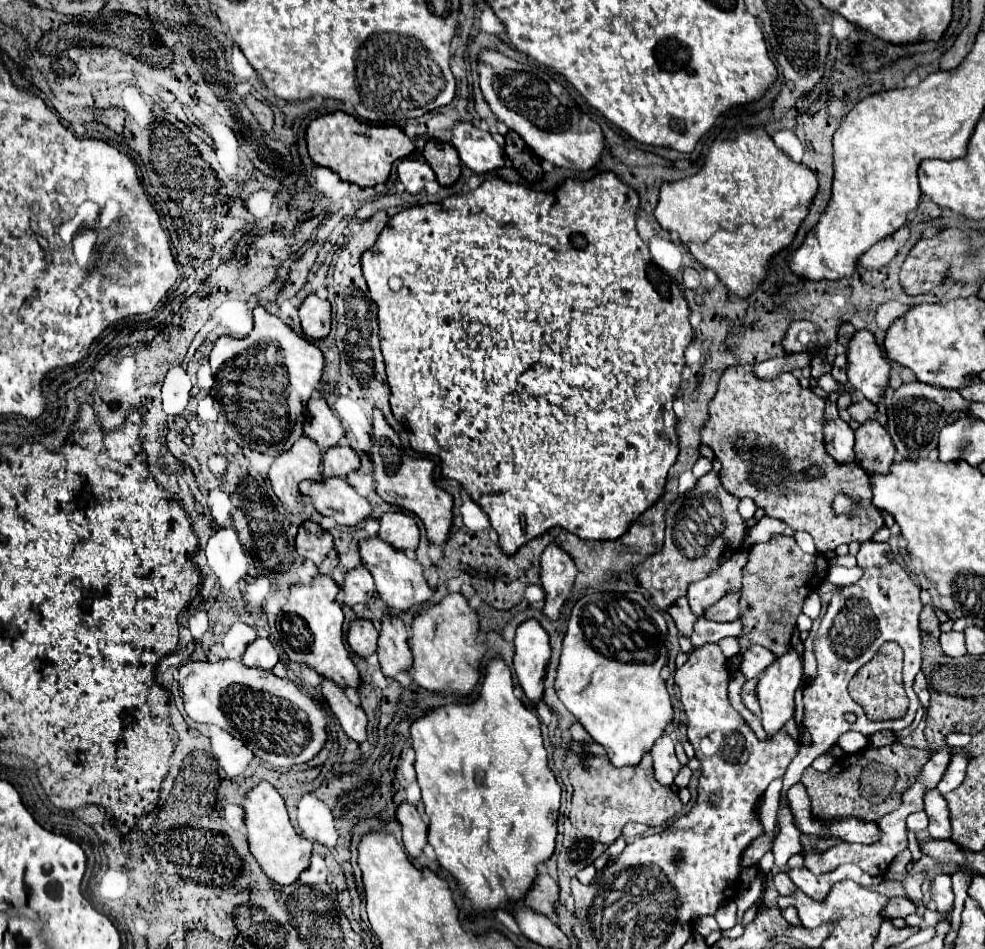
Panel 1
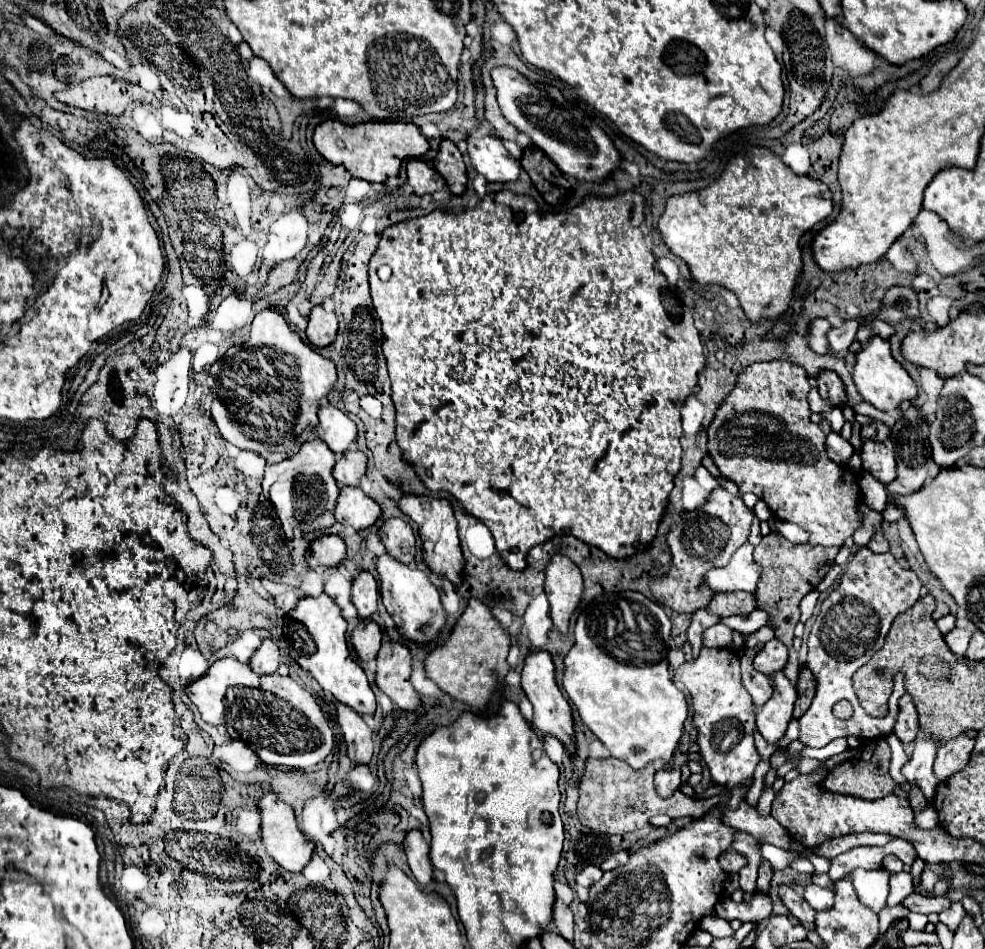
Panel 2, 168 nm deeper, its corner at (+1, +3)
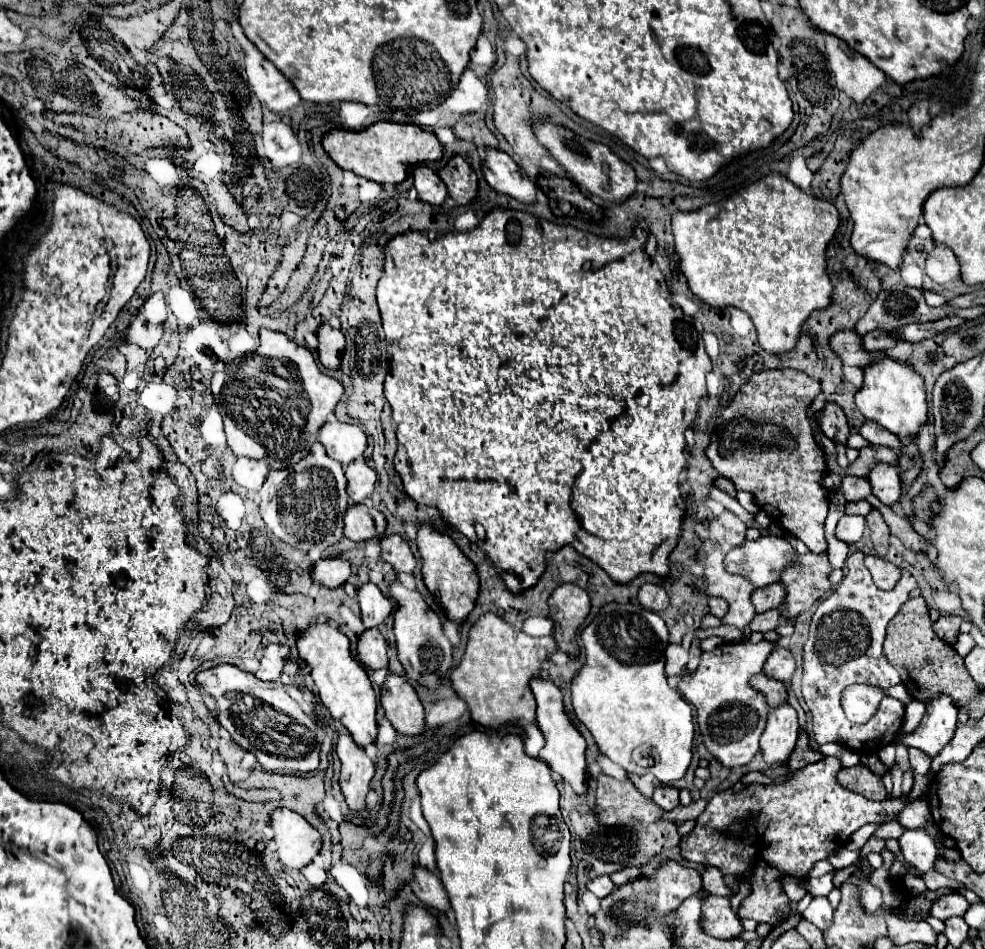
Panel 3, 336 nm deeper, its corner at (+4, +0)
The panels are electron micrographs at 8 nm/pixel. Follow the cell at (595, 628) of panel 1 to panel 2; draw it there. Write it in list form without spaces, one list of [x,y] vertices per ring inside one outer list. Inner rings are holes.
[[[635,591],[599,595],[577,617],[575,645],[565,657],[563,689],[577,707],[579,717],[609,749],[611,757],[629,763],[633,769],[643,769],[655,761],[669,763],[683,737],[687,701],[669,677],[669,645],[663,637],[667,631],[671,631],[671,619],[653,599]]]

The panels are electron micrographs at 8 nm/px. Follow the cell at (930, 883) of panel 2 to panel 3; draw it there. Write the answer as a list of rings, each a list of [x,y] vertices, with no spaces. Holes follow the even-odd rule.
[[[930,869],[923,875],[924,883],[929,890],[937,890],[939,888],[964,888],[965,886],[956,882],[956,880],[952,880],[941,873],[936,872],[934,869]]]

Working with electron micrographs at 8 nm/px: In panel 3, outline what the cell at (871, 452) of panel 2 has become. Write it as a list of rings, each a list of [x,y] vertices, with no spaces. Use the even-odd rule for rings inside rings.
[[[878,462],[870,474],[868,480],[872,484],[872,492],[876,494],[876,498],[880,498],[884,504],[894,506],[900,500],[900,476],[896,466]]]

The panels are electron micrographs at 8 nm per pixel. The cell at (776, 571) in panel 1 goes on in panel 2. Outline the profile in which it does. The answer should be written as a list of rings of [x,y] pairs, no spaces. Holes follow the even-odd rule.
[[[775,533],[763,537],[761,543],[753,551],[755,561],[763,567],[763,575],[761,575],[761,581],[755,591],[757,603],[759,603],[759,609],[765,609],[771,615],[771,625],[777,631],[777,639],[789,647],[789,661],[787,661],[783,673],[787,673],[787,679],[793,683],[793,687],[797,685],[797,679],[799,679],[797,651],[793,649],[793,629],[799,621],[799,603],[809,591],[817,589],[817,585],[823,581],[823,577],[827,575],[831,565],[835,565],[837,551],[839,549],[835,549],[835,547],[795,545],[787,539],[781,539]]]

